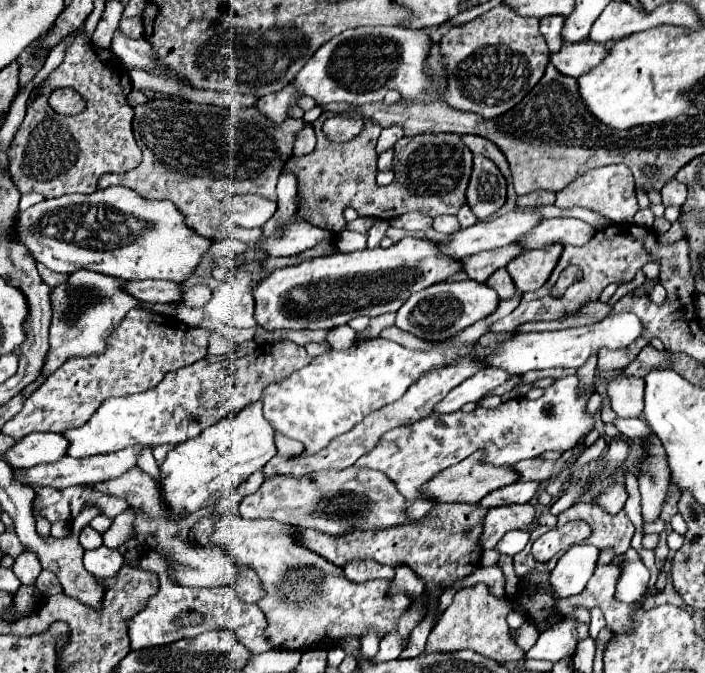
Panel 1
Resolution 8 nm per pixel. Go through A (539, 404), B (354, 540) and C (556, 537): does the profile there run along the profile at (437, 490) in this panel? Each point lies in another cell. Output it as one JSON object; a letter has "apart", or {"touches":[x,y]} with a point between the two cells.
{"A":{"touches":[462,460]},"B":{"touches":[458,502]},"C":"apart"}

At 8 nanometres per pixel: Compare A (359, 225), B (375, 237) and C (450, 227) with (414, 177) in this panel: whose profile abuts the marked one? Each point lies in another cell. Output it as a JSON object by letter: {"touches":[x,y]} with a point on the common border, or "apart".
{"A":{"touches":[368,216]},"B":{"touches":[383,219]},"C":{"touches":[444,214]}}

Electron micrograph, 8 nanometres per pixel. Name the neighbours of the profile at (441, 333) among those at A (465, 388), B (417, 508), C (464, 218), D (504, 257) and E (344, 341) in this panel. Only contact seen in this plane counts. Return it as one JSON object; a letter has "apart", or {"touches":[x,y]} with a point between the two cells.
{"A":"apart","B":"apart","C":"apart","D":{"touches":[477,280]},"E":"apart"}

